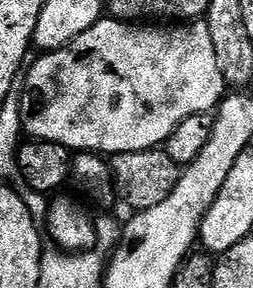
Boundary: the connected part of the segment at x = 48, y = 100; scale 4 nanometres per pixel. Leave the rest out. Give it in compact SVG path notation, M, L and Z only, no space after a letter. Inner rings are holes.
M102 18L97 21L95 26L91 26L91 30L87 30L83 34L79 34L79 38L75 38L71 43L66 46L66 48L60 48L59 50L55 50L54 52L47 52L41 55L39 58L39 62L35 62L34 64L28 65L27 71L23 76L23 87L21 89L21 126L22 129L26 133L36 134L38 137L45 138L50 134L57 134L53 132L65 132L65 137L63 137L63 143L66 148L70 150L80 150L83 152L95 152L98 154L116 154L119 152L134 152L135 150L147 150L148 148L155 148L161 145L164 145L165 141L168 140L169 135L173 133L175 130L175 126L179 126L179 122L183 122L183 118L187 118L188 116L200 116L202 114L209 114L216 109L217 105L221 103L223 97L227 92L227 85L225 79L223 78L223 74L219 70L219 61L215 59L215 45L211 43L211 30L209 27L205 25L204 19L198 18L192 22L181 22L176 26L169 26L173 28L165 29L165 28L145 28L149 26L142 26L137 22L126 22L124 20L118 20L116 18Z

